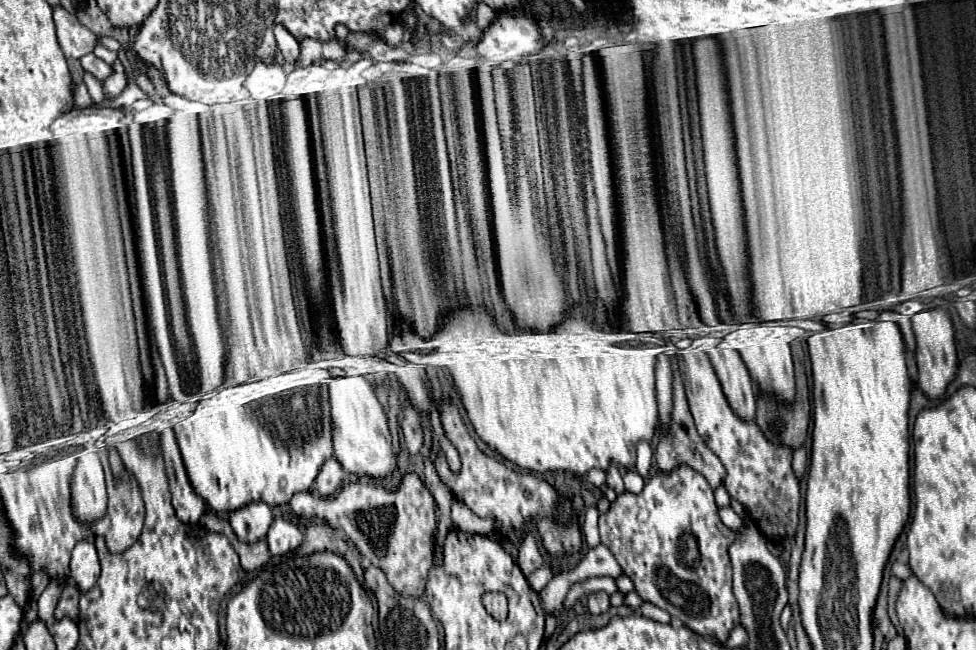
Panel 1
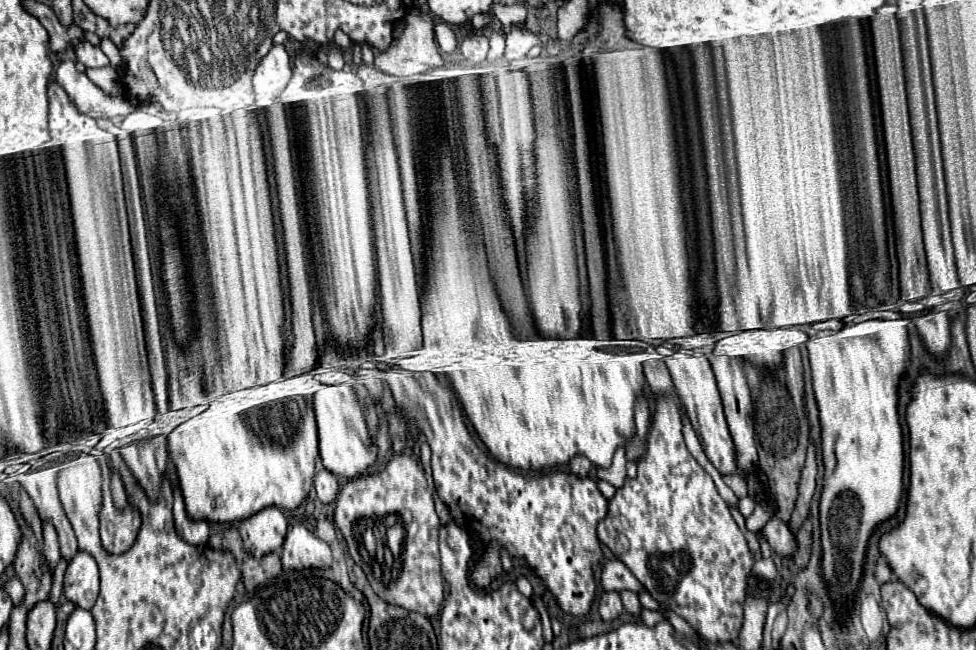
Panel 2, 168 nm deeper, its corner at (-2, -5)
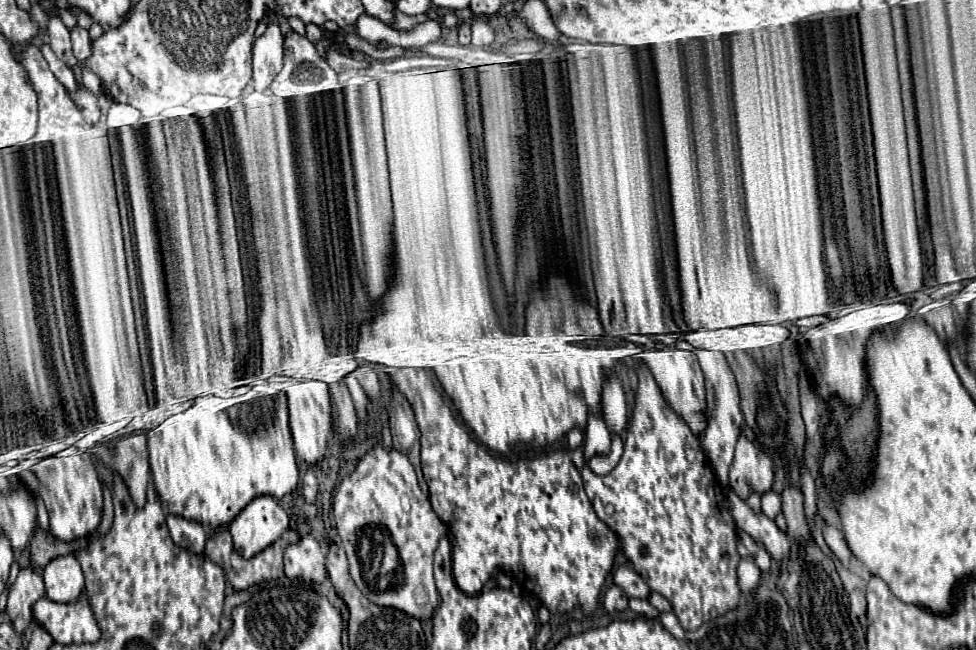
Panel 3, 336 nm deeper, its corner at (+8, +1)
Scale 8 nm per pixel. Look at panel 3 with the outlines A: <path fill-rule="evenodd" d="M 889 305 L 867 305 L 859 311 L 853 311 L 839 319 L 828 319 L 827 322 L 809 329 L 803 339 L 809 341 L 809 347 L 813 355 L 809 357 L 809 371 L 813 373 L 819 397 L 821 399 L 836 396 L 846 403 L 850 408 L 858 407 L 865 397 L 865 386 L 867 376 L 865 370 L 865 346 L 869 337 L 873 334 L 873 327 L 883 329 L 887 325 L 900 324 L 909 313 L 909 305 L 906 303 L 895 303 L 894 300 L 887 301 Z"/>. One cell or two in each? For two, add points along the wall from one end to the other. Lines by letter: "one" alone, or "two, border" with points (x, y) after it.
A: one

